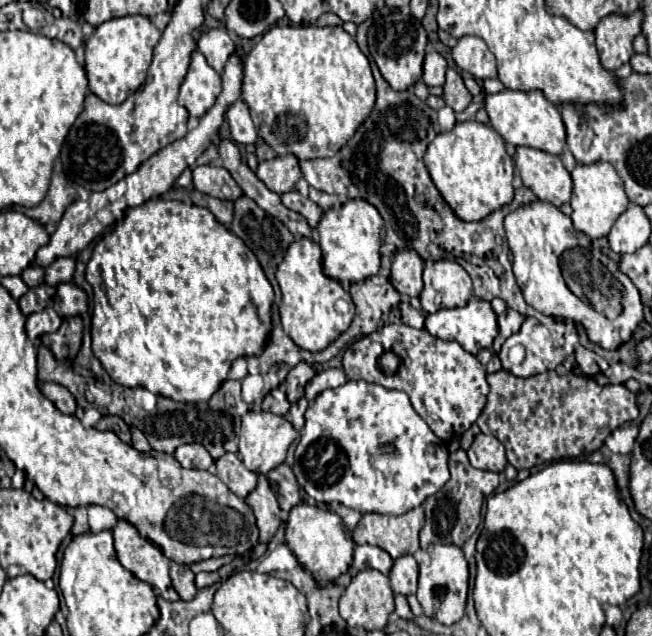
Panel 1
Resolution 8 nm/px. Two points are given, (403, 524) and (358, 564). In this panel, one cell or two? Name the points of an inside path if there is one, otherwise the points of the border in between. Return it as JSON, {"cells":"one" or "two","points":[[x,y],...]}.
{"cells":"two","points":[[355,545],[368,544],[379,547],[381,550],[387,551],[390,554],[390,557],[392,557],[392,559],[394,560]]}

